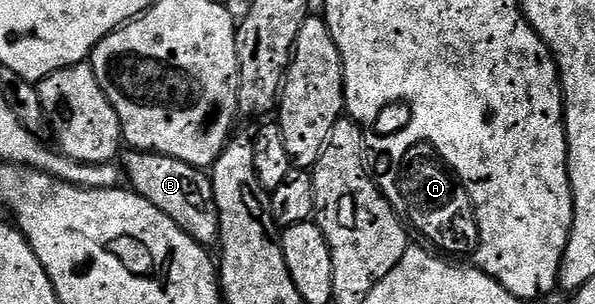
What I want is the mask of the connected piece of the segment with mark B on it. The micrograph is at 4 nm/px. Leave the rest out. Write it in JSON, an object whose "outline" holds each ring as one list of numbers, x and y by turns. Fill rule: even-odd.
{"outline":[[130,150,127,153,126,157,124,157,125,155,121,157,120,163,126,170,129,187,133,191,139,192,148,202,152,202,152,206,156,206,156,210,168,214,168,218,172,218,172,222,176,222,176,226,180,226,180,230,187,232,196,243,203,246,217,245,220,240,220,214,214,197,213,179,203,169,194,168,188,162,180,162,176,158,165,156,159,152]]}

